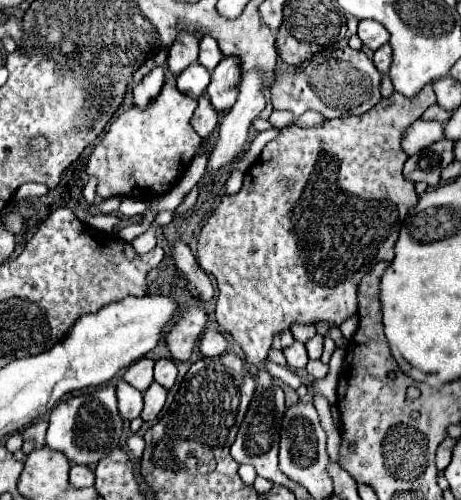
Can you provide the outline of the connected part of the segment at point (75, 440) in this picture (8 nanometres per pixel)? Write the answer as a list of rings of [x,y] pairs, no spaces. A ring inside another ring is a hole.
[[[107,385],[95,393],[69,397],[51,411],[47,429],[47,447],[63,453],[69,461],[77,465],[95,467],[97,461],[101,461],[101,457],[107,457],[119,445],[121,431],[123,431],[123,419],[117,411],[115,387]]]

